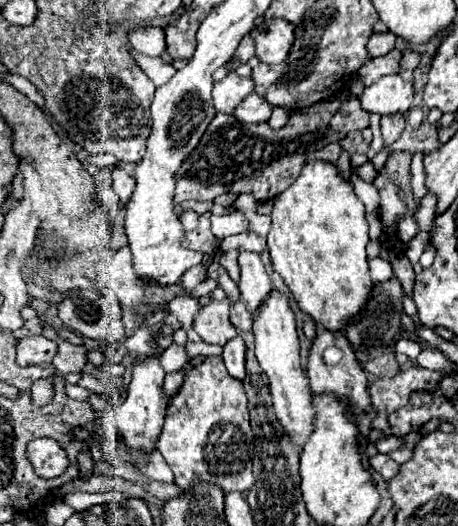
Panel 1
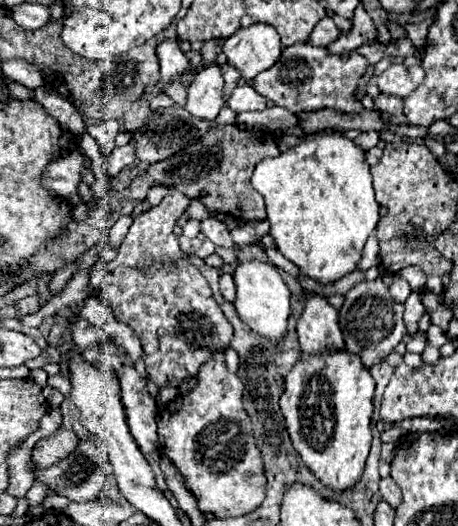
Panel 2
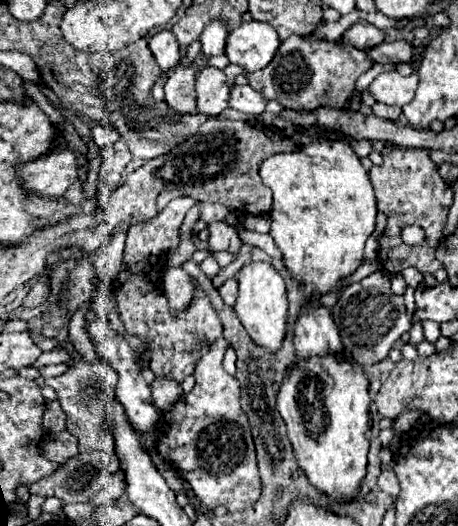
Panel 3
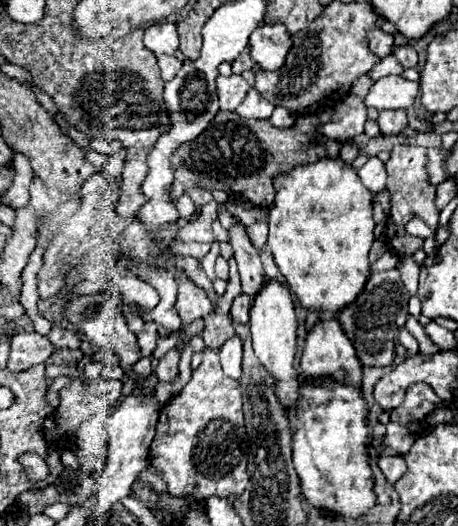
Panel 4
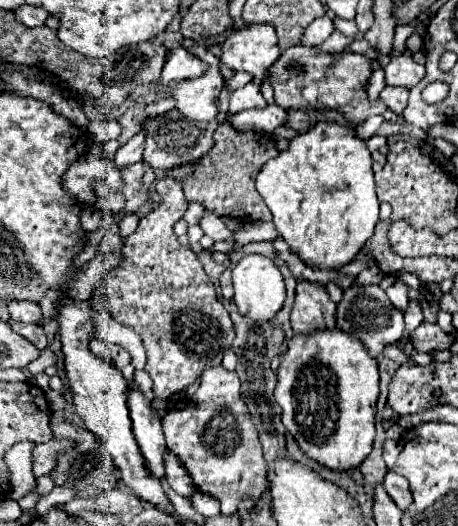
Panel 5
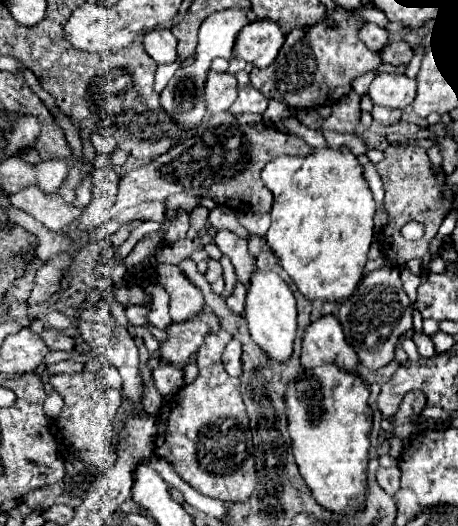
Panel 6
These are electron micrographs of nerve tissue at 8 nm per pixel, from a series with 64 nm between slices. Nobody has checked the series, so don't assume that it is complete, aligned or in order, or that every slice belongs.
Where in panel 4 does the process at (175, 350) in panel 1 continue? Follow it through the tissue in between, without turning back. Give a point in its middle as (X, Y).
(168, 370)

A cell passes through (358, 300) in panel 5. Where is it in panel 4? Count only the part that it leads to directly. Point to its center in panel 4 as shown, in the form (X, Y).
(373, 320)

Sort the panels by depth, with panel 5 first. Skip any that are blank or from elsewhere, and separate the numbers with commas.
5, 2, 3, 6, 4, 1

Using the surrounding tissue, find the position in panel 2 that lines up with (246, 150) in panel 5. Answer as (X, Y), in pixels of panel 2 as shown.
(242, 150)

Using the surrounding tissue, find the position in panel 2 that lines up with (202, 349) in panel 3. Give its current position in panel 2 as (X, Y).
(203, 345)

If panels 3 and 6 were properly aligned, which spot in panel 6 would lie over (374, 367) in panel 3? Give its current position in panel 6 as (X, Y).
(378, 367)

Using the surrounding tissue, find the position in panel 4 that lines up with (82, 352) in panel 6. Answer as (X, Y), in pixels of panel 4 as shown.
(85, 352)

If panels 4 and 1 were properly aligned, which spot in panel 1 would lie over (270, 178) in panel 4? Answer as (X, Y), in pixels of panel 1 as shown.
(269, 175)

